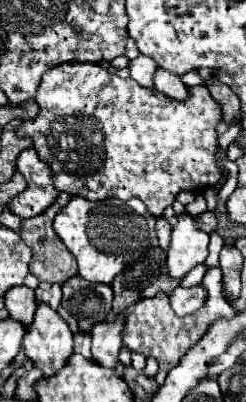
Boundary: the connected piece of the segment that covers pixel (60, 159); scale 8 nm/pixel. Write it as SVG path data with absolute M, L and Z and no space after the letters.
M74 61L44 73L36 103L40 107L38 117L22 121L16 131L20 137L32 137L34 149L44 163L56 163L54 185L58 191L82 195L88 201L104 201L110 197L128 201L138 197L154 217L162 217L162 211L174 203L180 191L188 189L200 193L222 179L222 171L214 161L218 147L214 127L222 117L222 109L204 85L192 87L192 97L188 101L172 101L156 89L136 85L132 77L122 79L102 65Z

